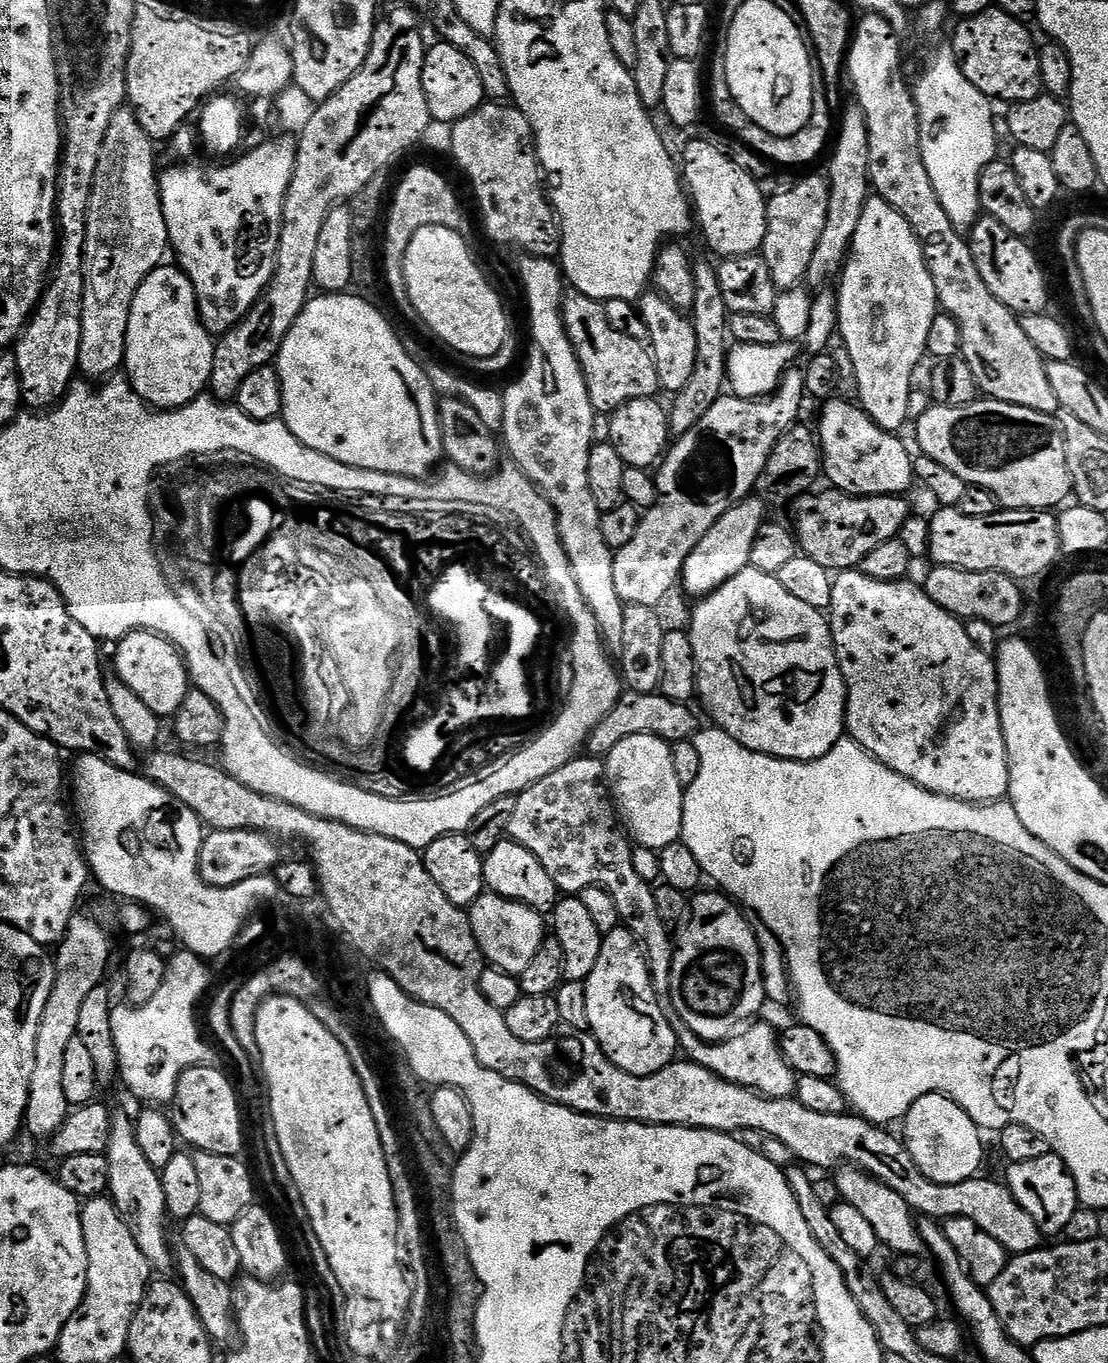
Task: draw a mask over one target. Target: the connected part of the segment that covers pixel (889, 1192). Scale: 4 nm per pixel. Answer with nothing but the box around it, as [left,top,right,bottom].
[834,1166,925,1256]

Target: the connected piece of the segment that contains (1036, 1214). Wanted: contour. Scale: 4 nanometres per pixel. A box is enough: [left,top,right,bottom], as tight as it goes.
[1006,1150,1080,1237]

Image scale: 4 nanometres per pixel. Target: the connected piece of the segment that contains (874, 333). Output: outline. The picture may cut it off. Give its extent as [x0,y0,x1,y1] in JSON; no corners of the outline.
[837,195,939,434]

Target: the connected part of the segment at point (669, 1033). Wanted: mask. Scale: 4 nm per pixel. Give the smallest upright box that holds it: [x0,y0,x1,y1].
[583,926,677,1076]

